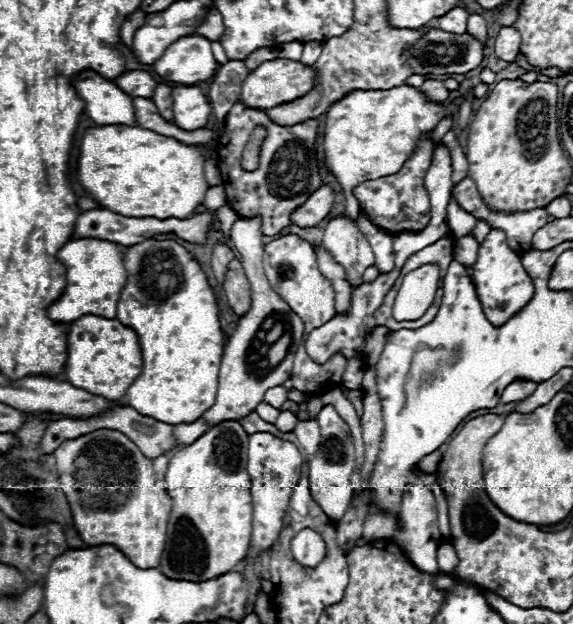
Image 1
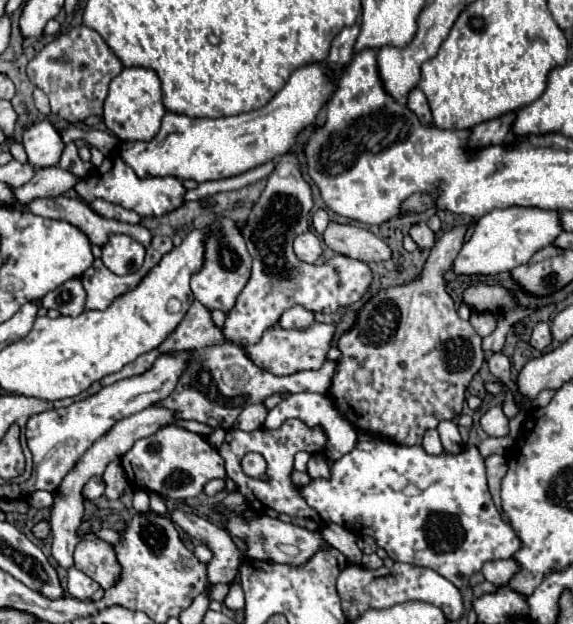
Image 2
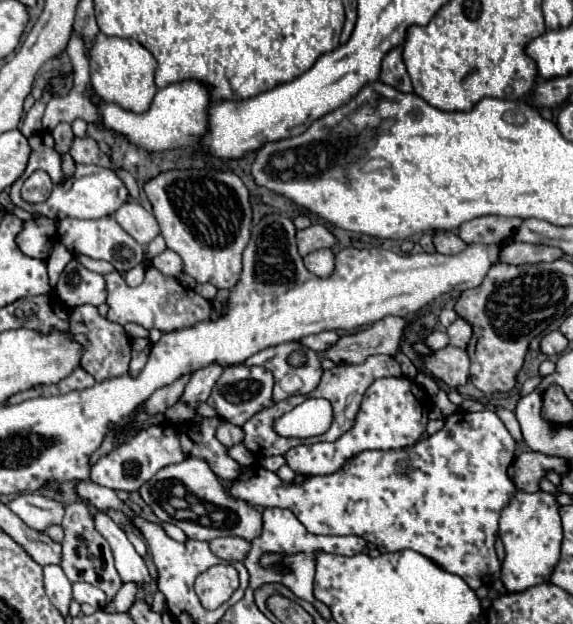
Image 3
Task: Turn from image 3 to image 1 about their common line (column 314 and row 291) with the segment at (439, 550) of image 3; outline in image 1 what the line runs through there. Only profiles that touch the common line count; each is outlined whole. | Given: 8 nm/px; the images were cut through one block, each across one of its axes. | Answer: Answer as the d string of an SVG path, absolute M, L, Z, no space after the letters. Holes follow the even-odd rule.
M490 230L484 242L480 242L478 258L474 266L470 268L470 278L476 286L476 294L482 302L486 318L494 326L502 326L512 316L516 316L534 296L534 284L528 276L528 272L522 266L520 256L508 246L504 230Z

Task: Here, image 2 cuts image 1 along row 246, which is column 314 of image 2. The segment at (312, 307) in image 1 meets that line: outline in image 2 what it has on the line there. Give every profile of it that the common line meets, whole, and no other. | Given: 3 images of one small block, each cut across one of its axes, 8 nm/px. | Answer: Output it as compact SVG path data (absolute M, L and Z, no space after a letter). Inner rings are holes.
M292 152L280 156L274 172L268 178L266 190L252 206L250 216L242 228L242 236L246 240L254 264L248 284L238 294L234 308L226 314L222 336L228 342L240 348L256 344L262 338L264 330L274 328L282 312L288 310L290 306L298 304L310 312L332 314L338 312L340 308L358 302L366 294L374 276L366 262L338 254L326 260L322 266L316 266L296 258L292 250L294 232L306 232L310 228L308 226L310 208L312 208L310 184L306 184L306 180L302 178L296 156Z

